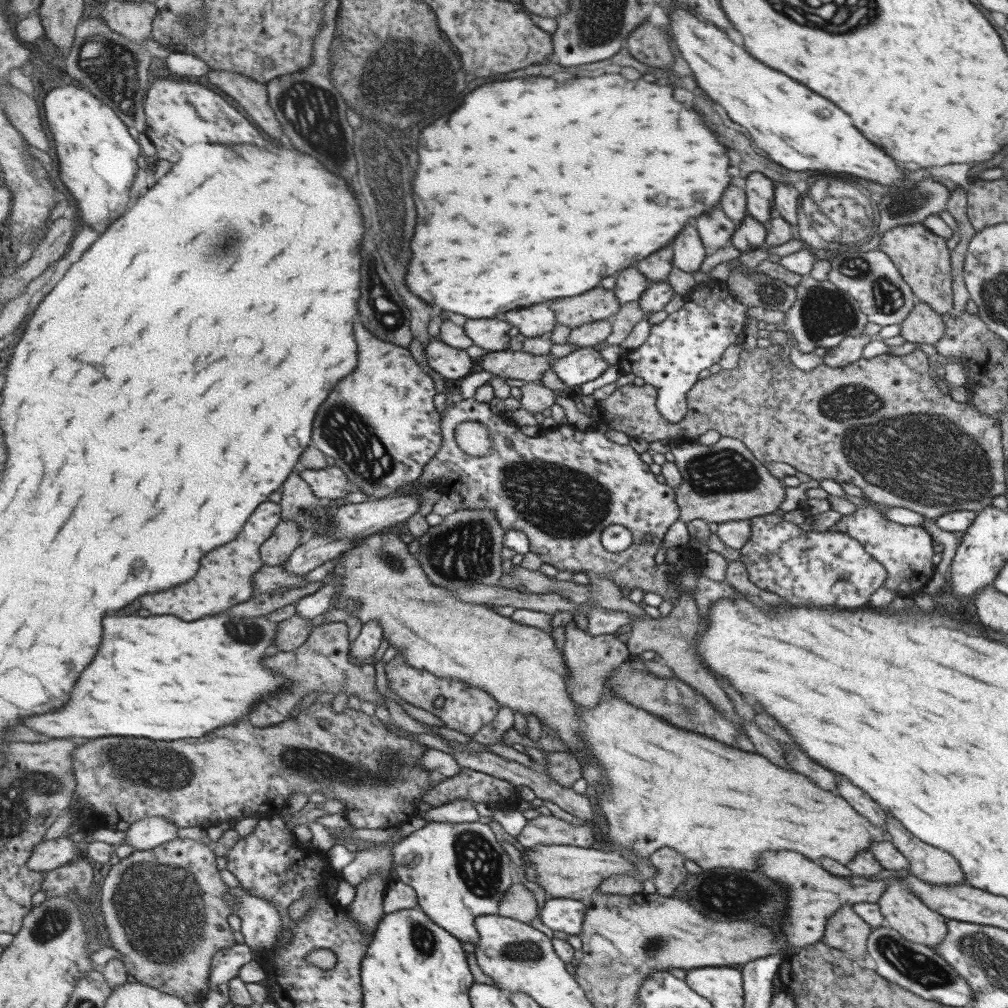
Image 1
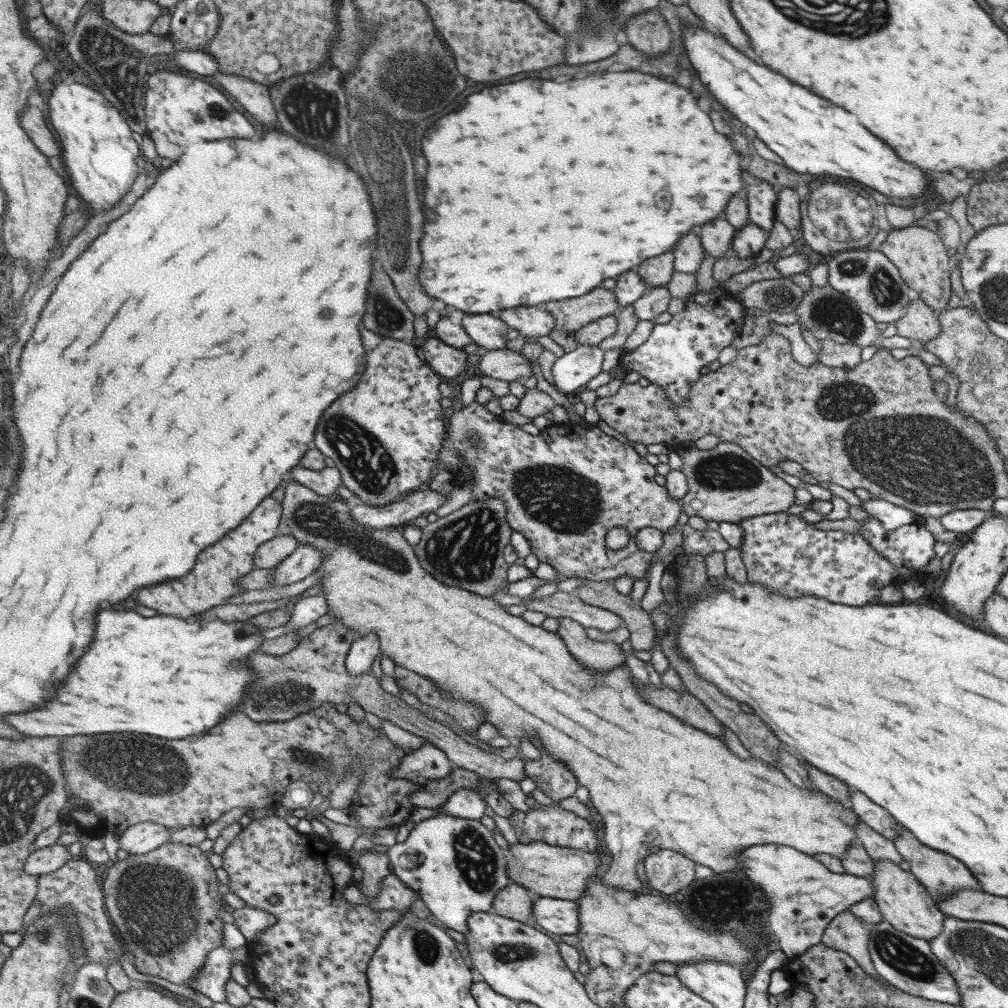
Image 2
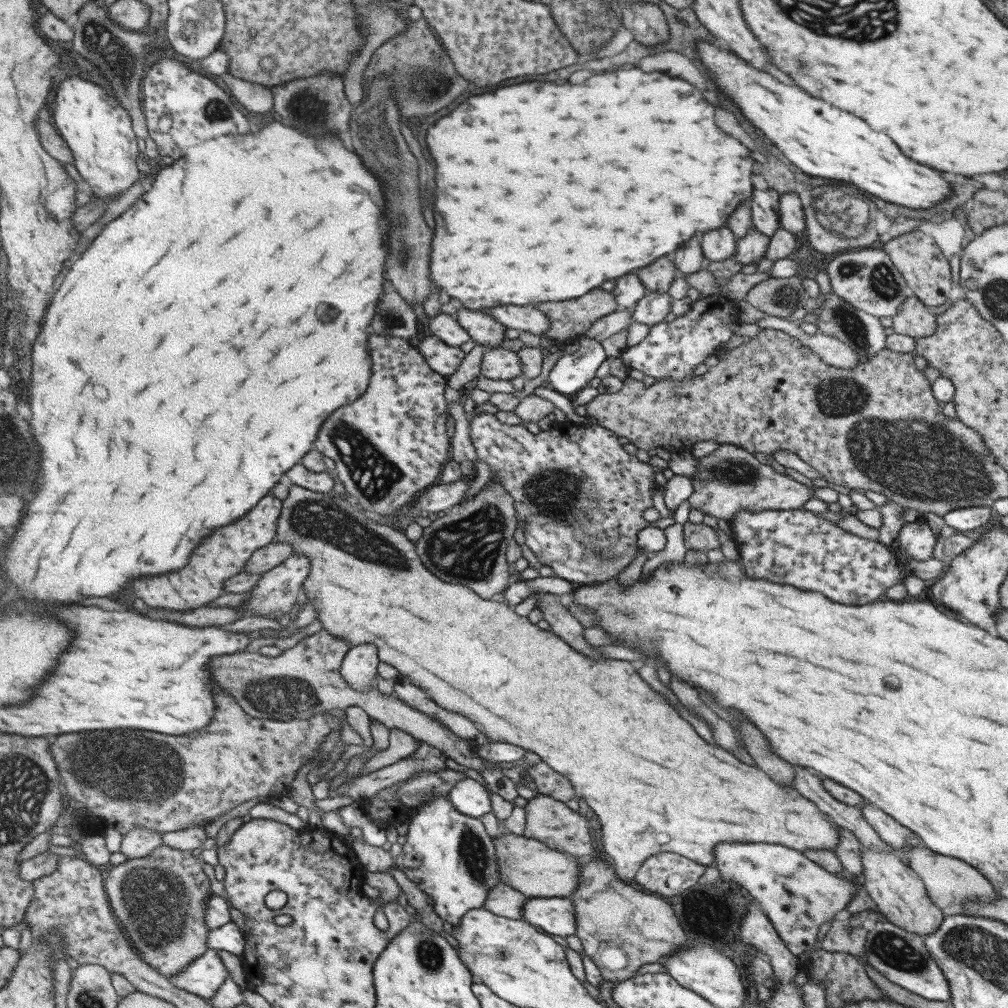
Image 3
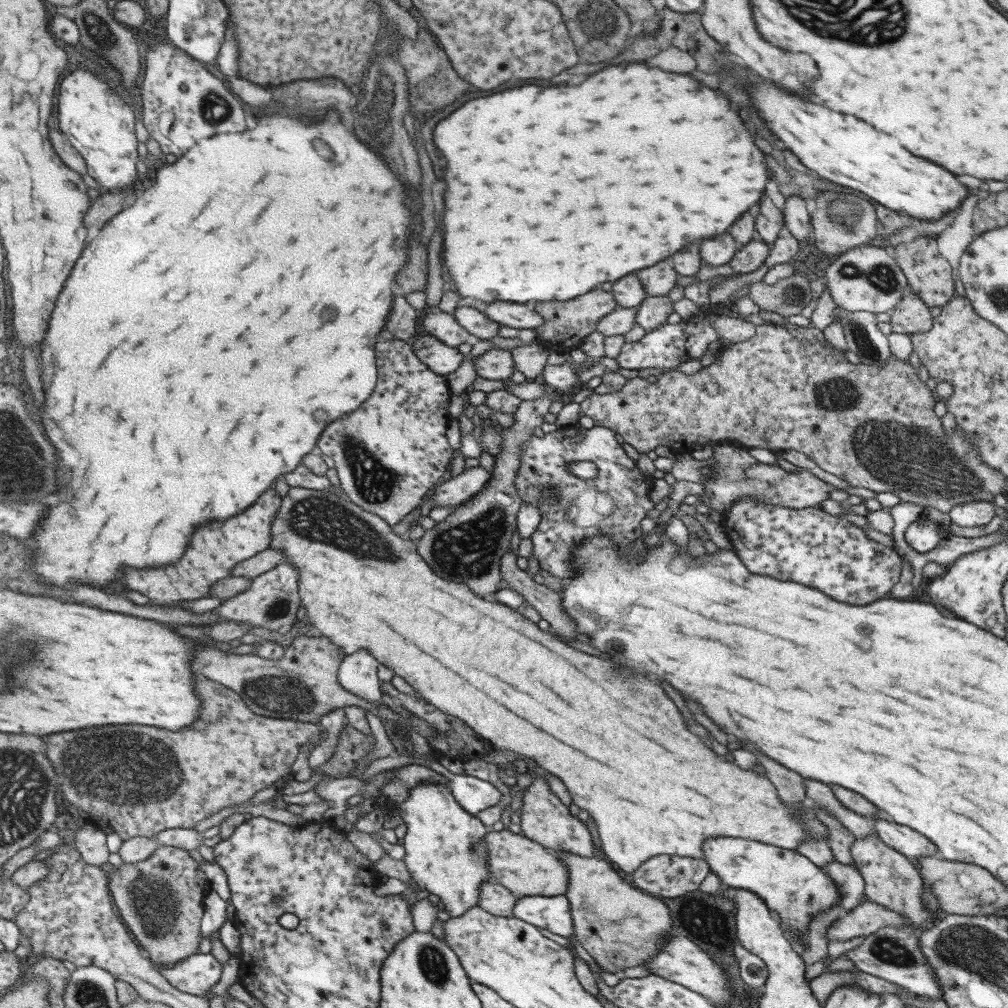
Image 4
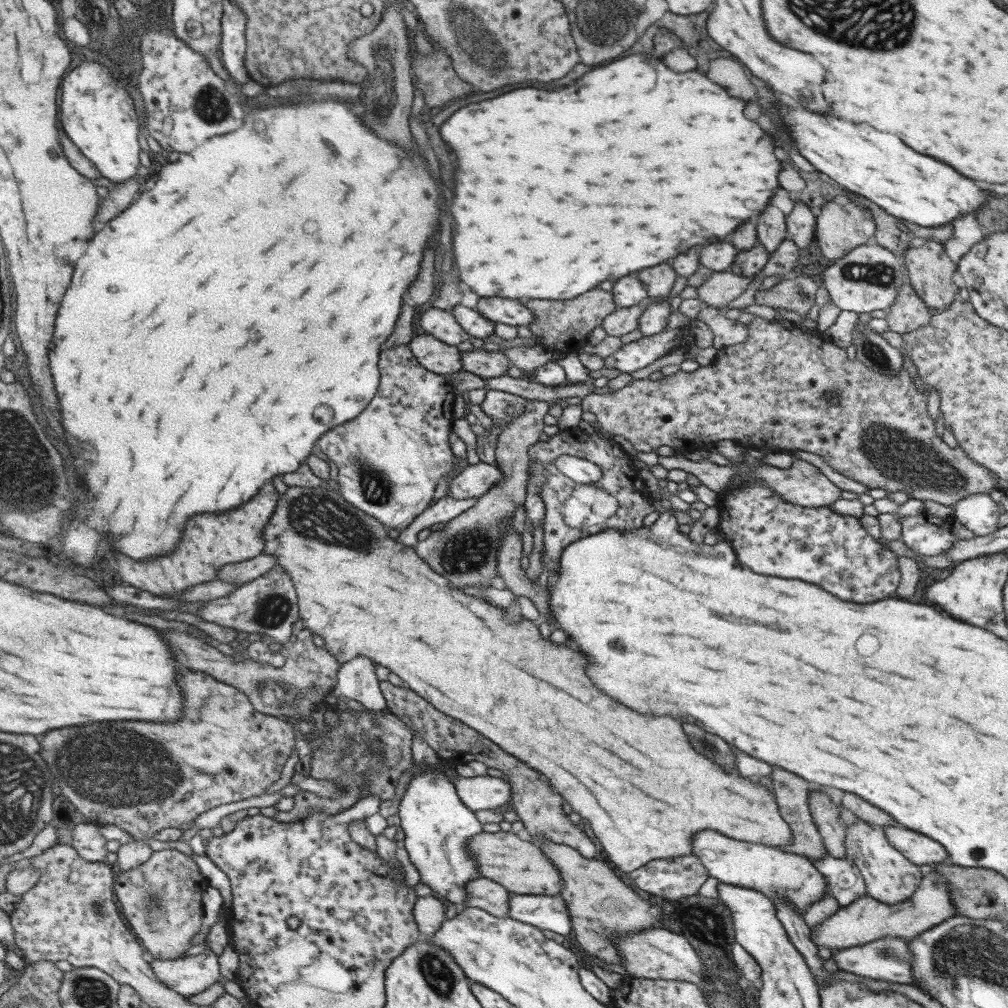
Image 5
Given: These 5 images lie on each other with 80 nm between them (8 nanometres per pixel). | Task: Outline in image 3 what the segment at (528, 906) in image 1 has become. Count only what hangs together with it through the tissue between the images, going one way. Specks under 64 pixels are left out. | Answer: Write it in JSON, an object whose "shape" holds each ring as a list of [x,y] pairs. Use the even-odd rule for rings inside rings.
{"shape":[[[503,882],[492,888],[484,907],[495,914],[519,920],[522,918],[521,907],[527,899],[527,896]]]}

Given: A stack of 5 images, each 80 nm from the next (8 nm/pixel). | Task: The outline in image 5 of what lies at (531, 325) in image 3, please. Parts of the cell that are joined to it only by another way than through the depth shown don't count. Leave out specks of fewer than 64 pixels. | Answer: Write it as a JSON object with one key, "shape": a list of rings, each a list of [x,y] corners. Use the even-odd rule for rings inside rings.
{"shape":[[[481,298],[477,309],[483,316],[496,323],[516,327],[534,322],[534,313],[526,305],[508,298]]]}

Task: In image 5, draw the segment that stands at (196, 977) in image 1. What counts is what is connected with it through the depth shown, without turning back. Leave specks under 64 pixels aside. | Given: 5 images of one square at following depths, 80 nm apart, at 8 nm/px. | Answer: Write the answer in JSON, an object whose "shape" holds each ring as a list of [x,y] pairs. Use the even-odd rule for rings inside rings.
{"shape":[[[176,849],[155,851],[152,857],[133,870],[121,871],[115,890],[135,934],[159,960],[177,960],[191,948],[193,936],[203,926],[203,895],[209,882],[195,859]]]}

